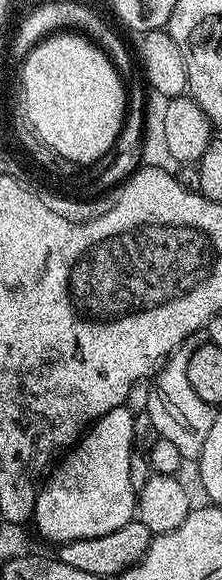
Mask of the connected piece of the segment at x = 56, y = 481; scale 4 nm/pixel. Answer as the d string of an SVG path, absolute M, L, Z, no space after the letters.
M121 405L98 418L78 438L73 448L57 462L56 468L49 474L50 482L47 485L45 482L39 488L38 498L34 504L32 525L35 525L48 540L54 541L53 543L96 539L96 535L108 535L108 531L116 531L116 527L124 527L124 523L135 520L136 492L131 486L131 477L128 476L129 460L136 452L134 413L128 410L126 405Z

